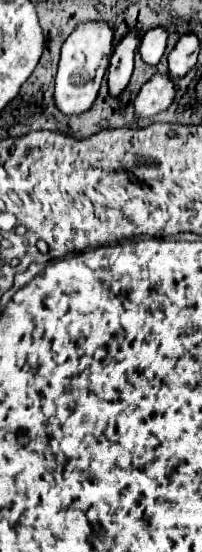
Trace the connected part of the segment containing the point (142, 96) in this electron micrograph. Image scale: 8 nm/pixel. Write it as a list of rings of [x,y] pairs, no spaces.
[[[156,72],[138,92],[136,96],[136,114],[138,116],[154,116],[162,110],[166,110],[172,100],[174,100],[174,80],[170,78],[170,74],[162,74]]]

